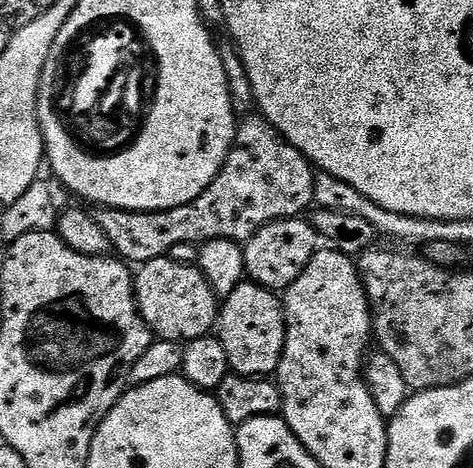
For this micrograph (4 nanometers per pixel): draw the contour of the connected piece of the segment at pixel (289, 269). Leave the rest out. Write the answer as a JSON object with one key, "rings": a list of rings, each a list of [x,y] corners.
{"rings":[[[306,218],[278,219],[266,223],[252,239],[242,244],[242,248],[247,270],[246,278],[252,283],[268,287],[270,291],[283,293],[289,285],[293,285],[293,281],[297,281],[297,277],[301,277],[301,273],[305,273],[305,265],[309,265],[309,261],[321,250],[321,237]]]}

